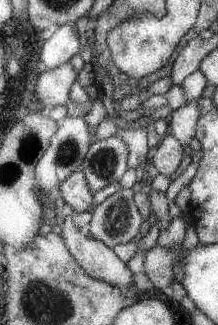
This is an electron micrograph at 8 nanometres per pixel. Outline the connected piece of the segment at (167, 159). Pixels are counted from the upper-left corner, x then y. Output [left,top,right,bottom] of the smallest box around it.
[152,133,184,177]

